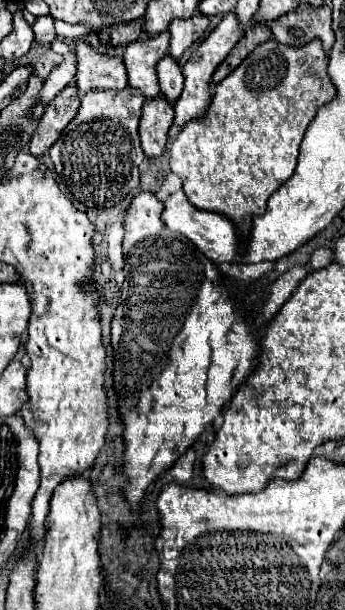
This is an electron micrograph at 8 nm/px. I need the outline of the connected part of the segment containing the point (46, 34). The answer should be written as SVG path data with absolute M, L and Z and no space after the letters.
M41 16L37 18L35 26L33 26L33 32L35 32L35 42L45 46L45 44L51 44L55 40L55 28L53 28L53 18L51 16Z

